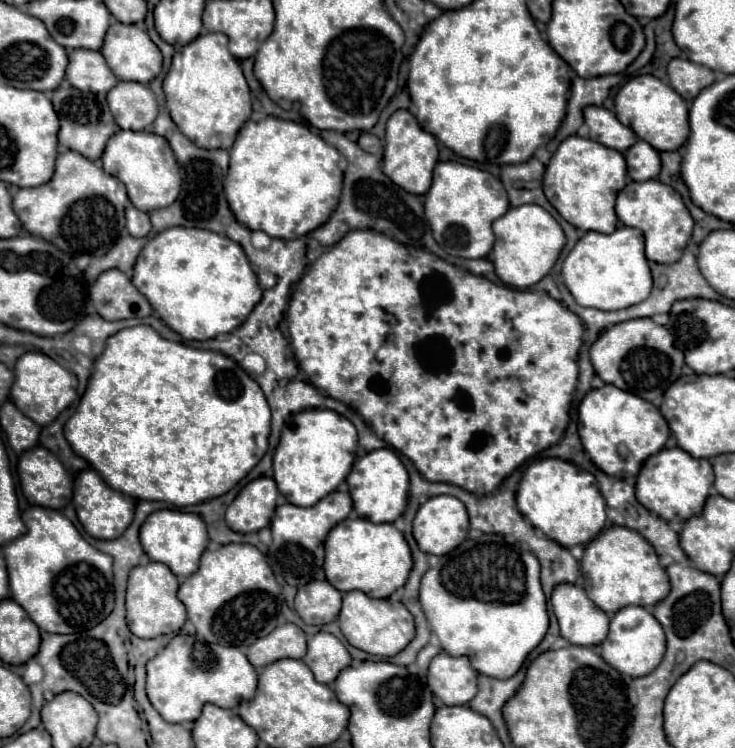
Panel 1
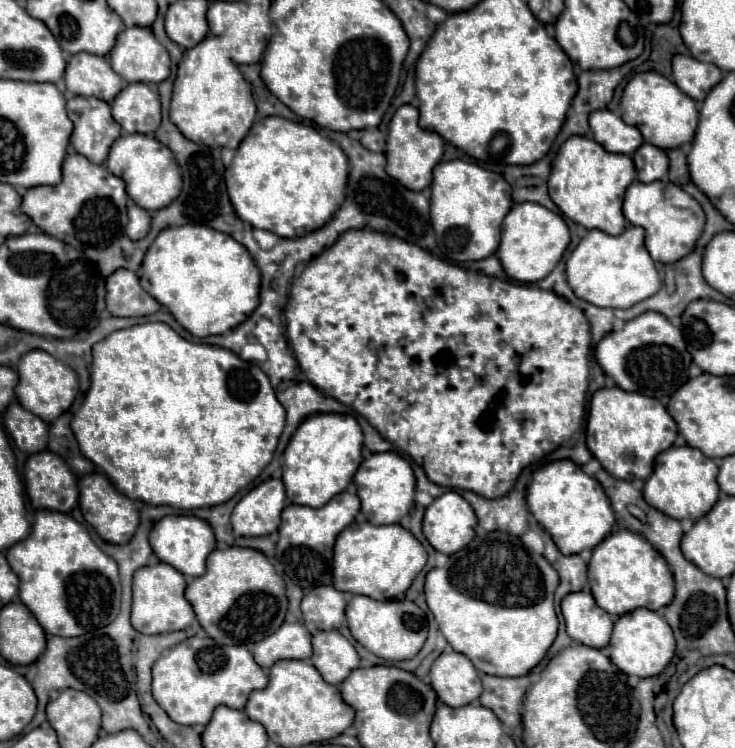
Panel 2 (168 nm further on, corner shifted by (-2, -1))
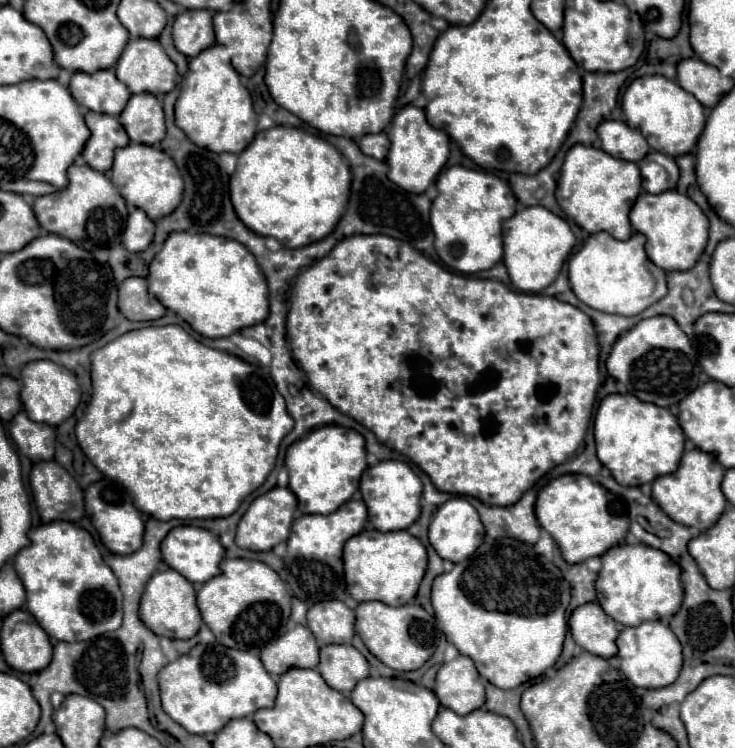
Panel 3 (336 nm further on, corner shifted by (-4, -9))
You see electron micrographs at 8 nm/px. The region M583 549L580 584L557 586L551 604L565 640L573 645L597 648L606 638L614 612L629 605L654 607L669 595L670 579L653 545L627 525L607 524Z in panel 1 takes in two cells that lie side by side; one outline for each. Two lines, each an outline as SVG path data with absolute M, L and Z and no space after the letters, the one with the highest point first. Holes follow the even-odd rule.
M607 524L583 549L580 584L591 601L606 614L612 616L629 605L652 608L669 595L670 579L666 569L661 566L657 551L641 534L627 525Z
M579 583L559 585L553 589L551 596L553 612L558 620L561 636L577 646L597 648L605 640L609 630L610 615L597 607Z

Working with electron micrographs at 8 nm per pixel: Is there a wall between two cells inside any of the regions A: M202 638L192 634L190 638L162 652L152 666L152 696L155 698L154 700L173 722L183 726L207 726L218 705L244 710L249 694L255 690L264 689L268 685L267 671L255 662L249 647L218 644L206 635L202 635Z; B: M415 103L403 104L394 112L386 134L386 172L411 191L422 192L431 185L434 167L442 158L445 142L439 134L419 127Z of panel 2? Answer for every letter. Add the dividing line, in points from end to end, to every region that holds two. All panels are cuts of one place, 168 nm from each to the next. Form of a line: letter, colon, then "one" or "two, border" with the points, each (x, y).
A: one
B: one

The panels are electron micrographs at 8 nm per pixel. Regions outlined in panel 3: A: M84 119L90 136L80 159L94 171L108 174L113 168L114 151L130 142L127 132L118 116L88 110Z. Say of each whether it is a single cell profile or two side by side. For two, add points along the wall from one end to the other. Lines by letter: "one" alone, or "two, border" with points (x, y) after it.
A: one

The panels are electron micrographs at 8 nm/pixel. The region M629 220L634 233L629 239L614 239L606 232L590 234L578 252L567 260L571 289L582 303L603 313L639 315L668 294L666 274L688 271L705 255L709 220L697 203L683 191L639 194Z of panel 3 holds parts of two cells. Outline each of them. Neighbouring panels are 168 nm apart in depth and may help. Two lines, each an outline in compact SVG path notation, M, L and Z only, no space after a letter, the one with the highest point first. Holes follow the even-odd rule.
M671 189L658 194L642 191L630 211L629 220L634 232L647 238L645 249L649 259L666 273L688 271L705 255L710 236L709 220L683 191Z
M606 232L590 234L585 243L567 260L571 289L582 303L603 313L632 317L639 315L668 294L666 272L646 253L647 238L634 232L629 239L614 239Z

